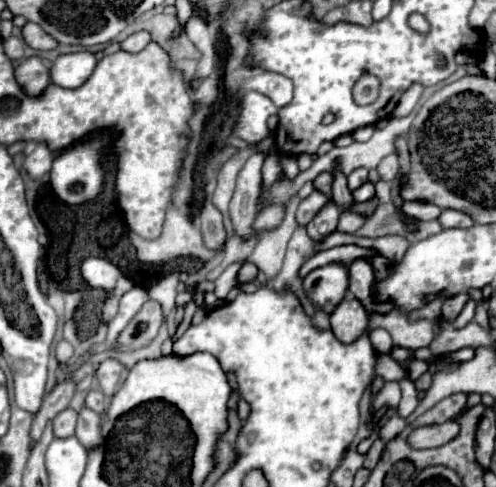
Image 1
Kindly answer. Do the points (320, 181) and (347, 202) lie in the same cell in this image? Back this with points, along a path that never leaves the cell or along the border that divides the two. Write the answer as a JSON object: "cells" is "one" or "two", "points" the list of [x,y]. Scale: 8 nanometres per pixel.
{"cells":"two","points":[[331,196],[331,190],[334,182],[333,172]]}

